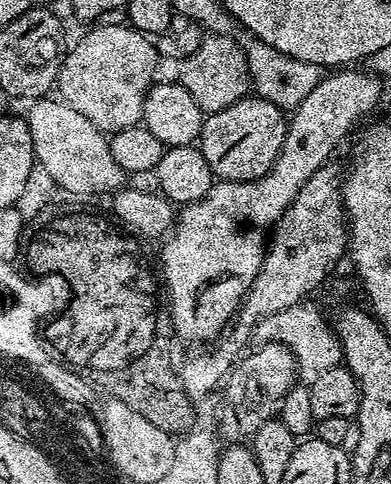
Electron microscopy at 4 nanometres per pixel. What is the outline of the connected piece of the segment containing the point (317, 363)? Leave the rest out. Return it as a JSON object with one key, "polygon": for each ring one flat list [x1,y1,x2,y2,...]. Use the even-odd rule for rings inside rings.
{"polygon":[[301,304,291,306,282,312,274,312,266,316,252,330,252,338,257,343,276,342,284,346,294,356,297,377,306,386,311,385,314,380,322,376,324,372,342,360,340,352,340,341,336,338,333,327,324,319,324,314,316,306]]}

